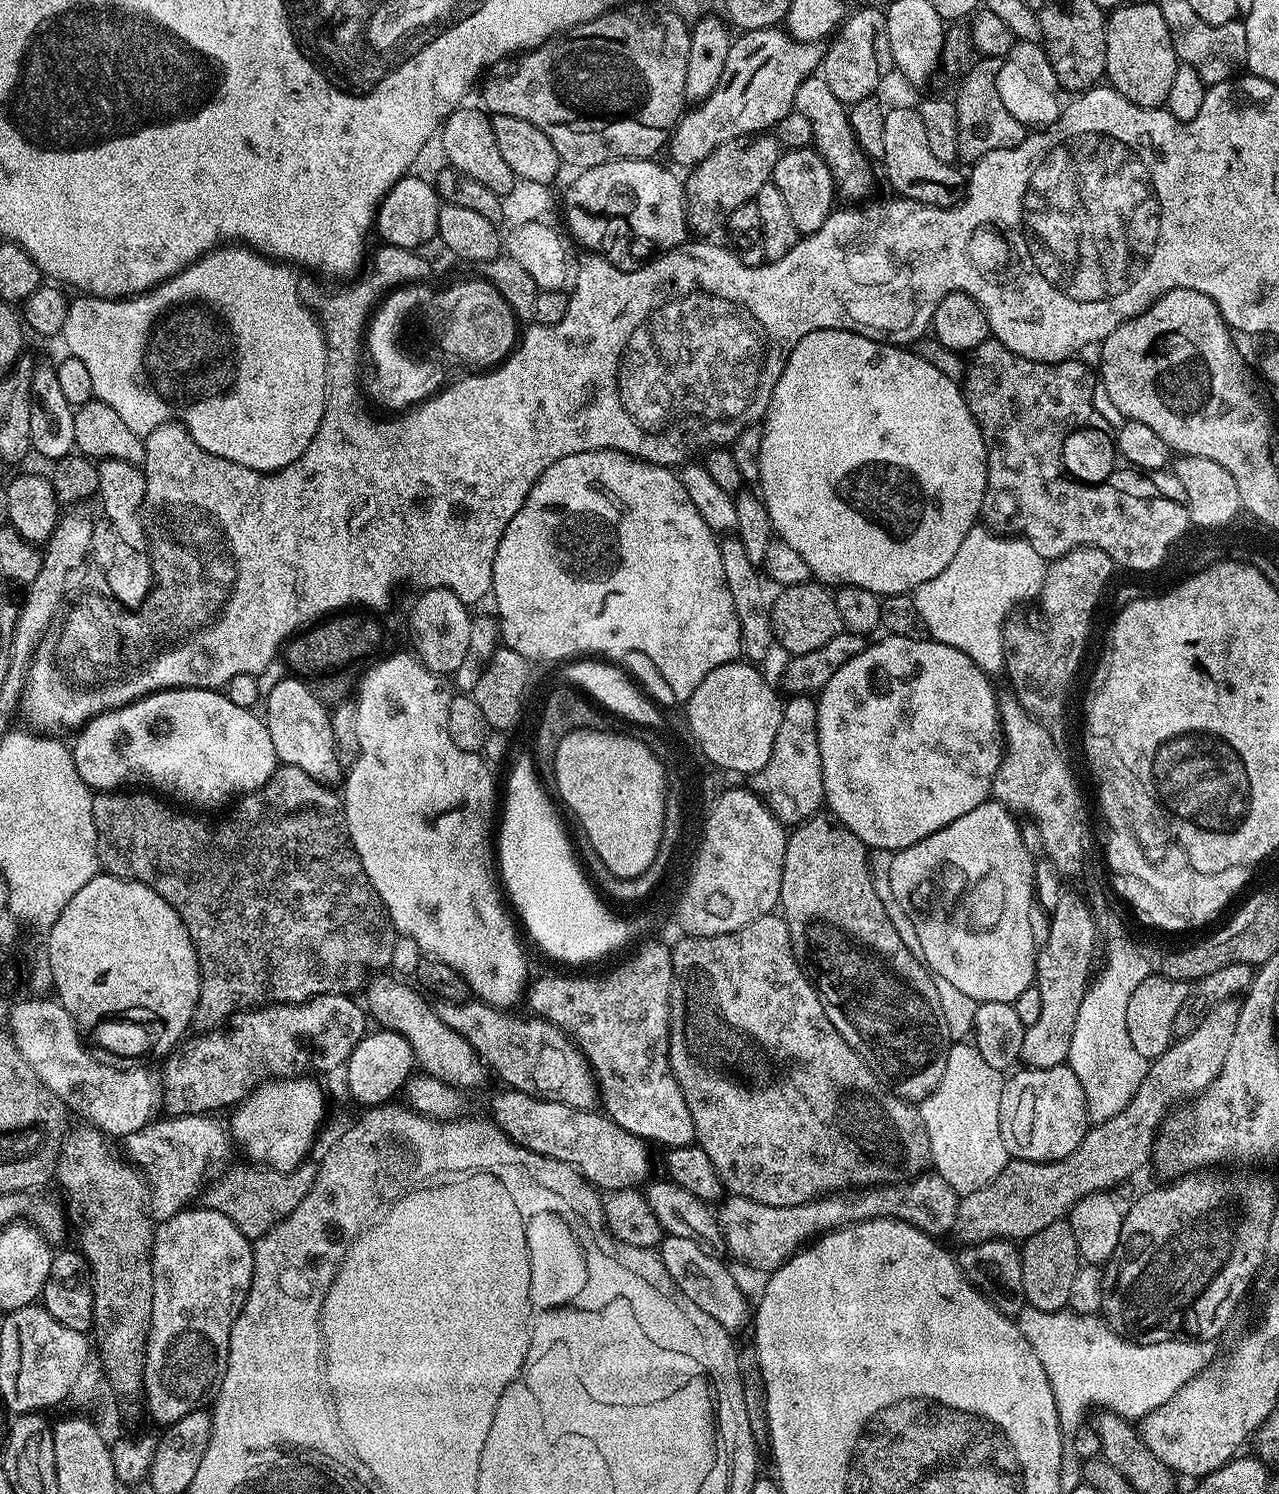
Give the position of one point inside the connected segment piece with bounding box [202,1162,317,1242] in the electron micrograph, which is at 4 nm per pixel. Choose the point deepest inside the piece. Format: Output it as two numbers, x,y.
256,1201

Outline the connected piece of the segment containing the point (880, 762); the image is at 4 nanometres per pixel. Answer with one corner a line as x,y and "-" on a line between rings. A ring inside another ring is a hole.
858,653
858,655
847,660
842,666
838,666
838,670
834,670
834,674
824,684
824,687
820,689
818,699
816,700
816,741
818,742
818,754
820,755
820,765
822,766
822,786
824,787
823,803
826,805
827,811
839,823
851,830
863,842
865,848
869,850
883,850
885,853
895,854
900,849
914,846
922,838
926,838
930,834
942,830
950,822
962,818
962,814
970,814
970,810
974,810
979,804
985,803
989,799
992,778
1000,765
1002,744
997,736
1000,726
998,695
996,696
987,679
989,680
989,677
986,675
984,669
976,665
966,654
963,656
862,656

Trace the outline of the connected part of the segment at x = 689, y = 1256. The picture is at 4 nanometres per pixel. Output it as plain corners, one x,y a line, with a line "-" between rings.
665,1235
658,1245
658,1251
662,1258
662,1266
670,1274
670,1278
677,1283
677,1286
698,1306
698,1310
706,1310
718,1326
722,1326
728,1333
737,1334
744,1327
750,1324
750,1304
736,1281
736,1276
723,1263
721,1257
711,1256
709,1252
703,1252
690,1238
678,1238
677,1236

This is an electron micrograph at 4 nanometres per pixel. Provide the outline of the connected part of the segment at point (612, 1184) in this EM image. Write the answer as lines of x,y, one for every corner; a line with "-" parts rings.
515,1090
502,1091
492,1100
491,1119
511,1140
519,1141
529,1151
571,1164
589,1184
600,1190
630,1188
649,1179
647,1176
652,1172
649,1141
622,1130
603,1111
539,1100

